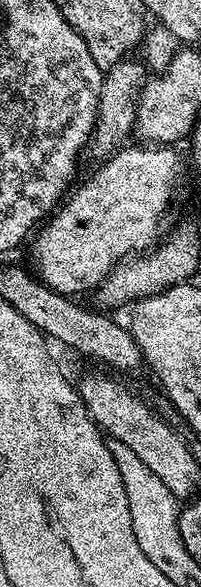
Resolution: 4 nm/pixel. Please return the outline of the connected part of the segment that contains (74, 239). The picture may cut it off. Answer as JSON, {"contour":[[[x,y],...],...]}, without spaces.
{"contour":[[[167,145],[137,146],[117,148],[101,169],[71,190],[67,200],[31,238],[31,268],[39,281],[53,291],[65,295],[77,295],[87,289],[89,292],[126,256],[155,244],[162,213],[170,201],[170,186],[178,175],[180,157],[175,148]]]}

